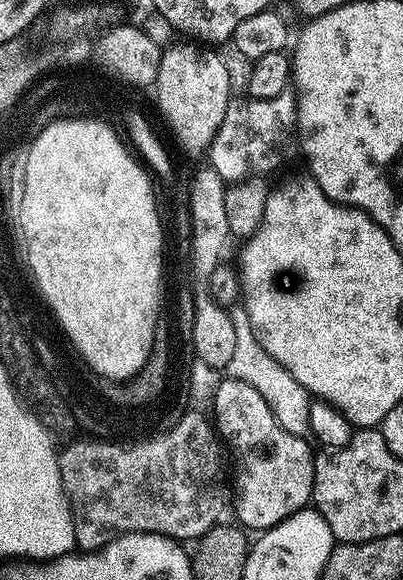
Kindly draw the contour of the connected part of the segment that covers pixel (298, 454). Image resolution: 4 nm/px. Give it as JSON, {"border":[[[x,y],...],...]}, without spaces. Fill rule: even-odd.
{"border":[[[220,379],[209,408],[215,411],[213,427],[216,433],[229,436],[238,455],[238,469],[233,473],[234,519],[244,529],[272,528],[311,504],[316,453],[311,452],[304,437],[289,434],[289,430],[279,425],[273,410],[269,410],[265,398],[261,398],[253,386],[240,380]]]}

